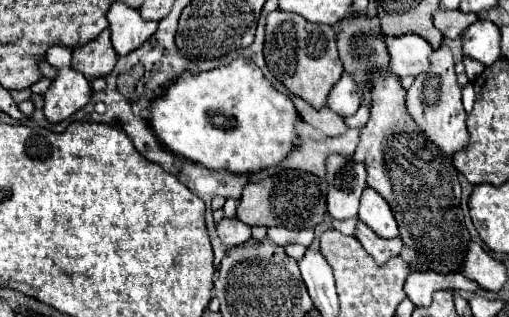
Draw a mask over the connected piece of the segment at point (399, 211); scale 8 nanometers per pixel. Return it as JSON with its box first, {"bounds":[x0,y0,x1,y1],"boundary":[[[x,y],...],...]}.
{"bounds":[353,72,469,272],"boundary":[[[371,72],[371,104],[369,120],[359,132],[359,144],[353,154],[367,168],[367,184],[377,190],[393,214],[401,240],[415,246],[419,256],[425,256],[433,272],[457,272],[469,246],[469,232],[461,212],[461,186],[451,158],[439,150],[415,124],[405,106],[405,88],[391,72]]]}

